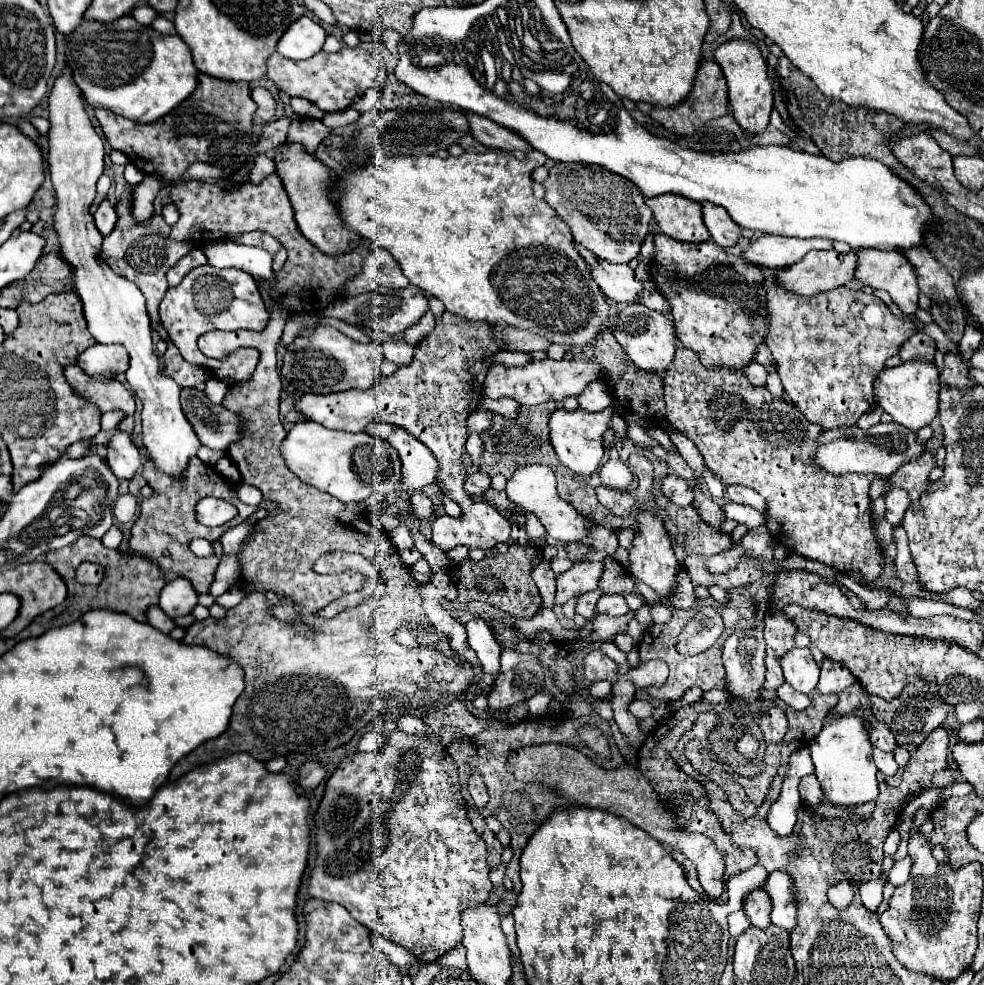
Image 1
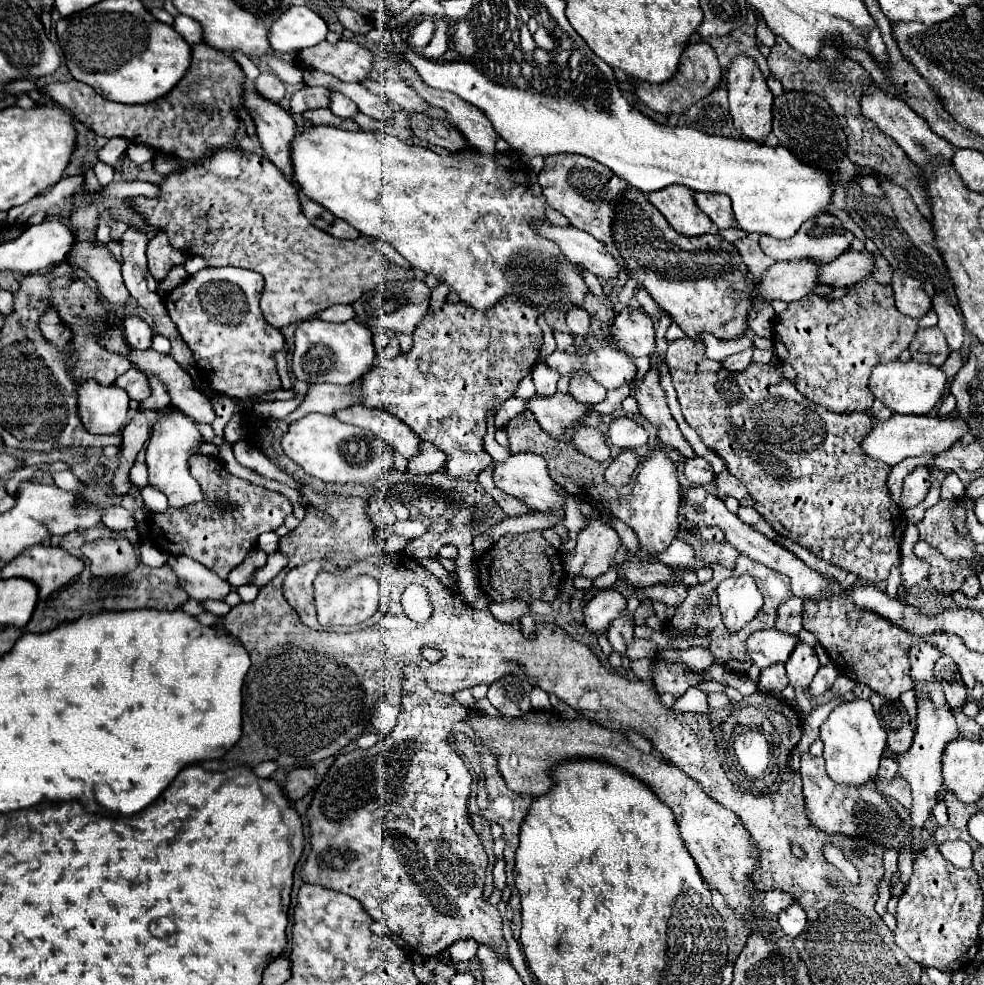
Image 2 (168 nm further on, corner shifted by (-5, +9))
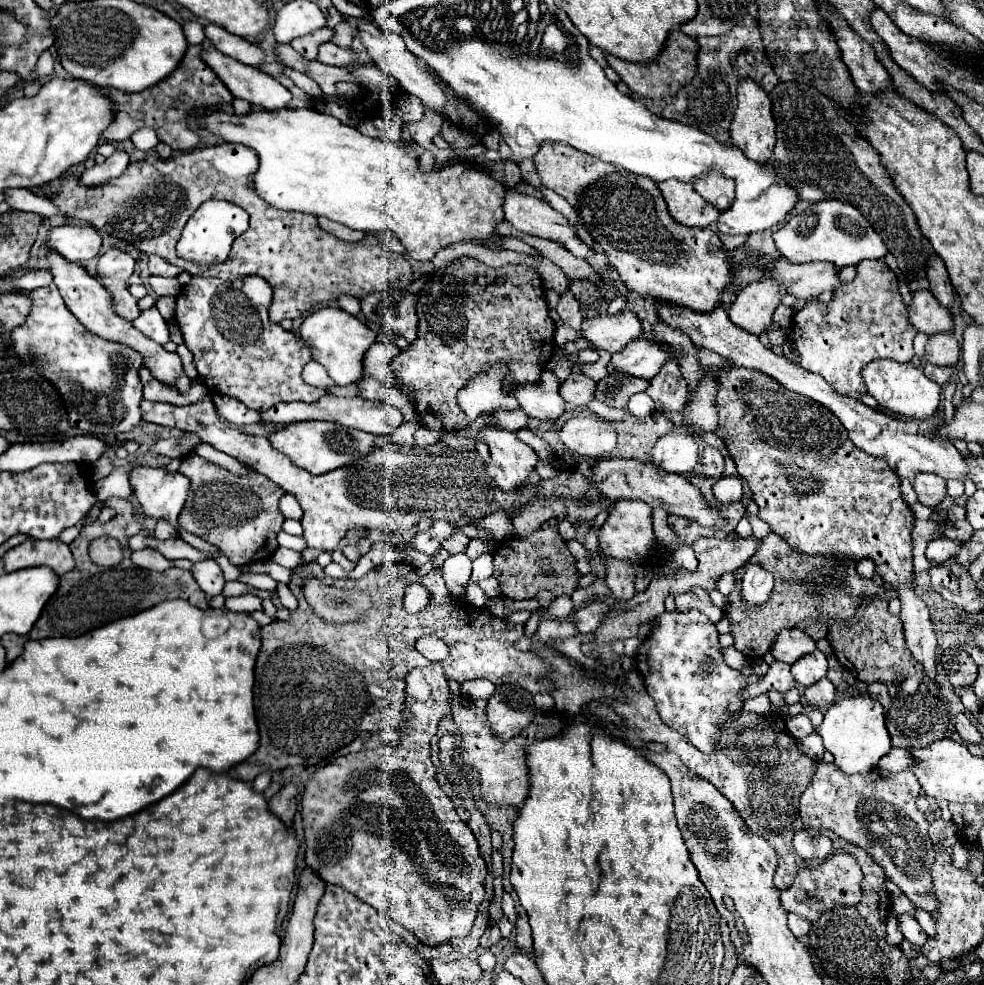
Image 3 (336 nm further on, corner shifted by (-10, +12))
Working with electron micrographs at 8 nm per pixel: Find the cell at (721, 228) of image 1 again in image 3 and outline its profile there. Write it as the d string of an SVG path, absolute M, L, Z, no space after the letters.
M706 174L692 186L706 202L716 206L720 212L728 210L728 206L734 202L734 182L728 178L720 178L718 174Z

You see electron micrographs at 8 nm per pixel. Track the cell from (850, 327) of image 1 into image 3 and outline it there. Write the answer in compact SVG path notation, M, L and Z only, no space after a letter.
M864 260L856 268L856 278L844 282L834 292L832 302L810 302L792 316L788 338L800 352L800 366L808 372L820 374L838 394L850 392L866 394L862 370L868 362L890 358L896 362L910 362L914 356L912 340L916 328L908 322L906 304L898 292L894 272L884 260Z

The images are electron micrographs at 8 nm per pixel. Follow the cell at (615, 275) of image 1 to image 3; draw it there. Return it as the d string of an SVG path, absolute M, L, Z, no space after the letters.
M508 190L506 198L504 198L504 216L506 220L516 228L516 230L522 230L522 232L528 232L528 234L534 234L534 236L540 236L540 238L548 238L552 242L558 242L562 244L570 254L574 254L576 258L592 258L596 254L596 248L592 244L586 244L578 234L576 234L576 226L570 224L570 220L566 220L560 212L556 212L548 202L544 200L536 200L532 196L524 196L520 194L518 190Z

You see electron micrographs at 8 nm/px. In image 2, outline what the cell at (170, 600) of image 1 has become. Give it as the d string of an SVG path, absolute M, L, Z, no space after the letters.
M173 555L169 559L169 565L177 573L181 587L189 593L189 597L197 601L207 601L207 599L223 601L231 591L227 581L217 577L213 571L209 571L205 565L201 565L195 559L189 559L185 555Z

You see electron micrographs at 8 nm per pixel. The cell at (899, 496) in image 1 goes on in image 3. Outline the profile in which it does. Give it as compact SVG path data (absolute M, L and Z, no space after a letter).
M920 472L914 478L914 492L918 496L918 502L924 506L938 506L946 496L946 480L938 478L936 474Z

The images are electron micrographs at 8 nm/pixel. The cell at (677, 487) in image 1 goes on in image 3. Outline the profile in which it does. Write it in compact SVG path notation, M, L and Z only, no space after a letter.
M716 448L702 450L702 474L708 478L720 478L724 472L724 458Z

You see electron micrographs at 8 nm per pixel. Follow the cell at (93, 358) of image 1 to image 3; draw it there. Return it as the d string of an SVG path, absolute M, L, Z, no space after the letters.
M156 306L144 310L144 312L134 320L134 326L136 326L144 336L148 336L150 340L154 340L154 342L158 342L158 344L166 344L166 342L170 340L168 324L166 324L166 320L160 316L160 312L158 312Z

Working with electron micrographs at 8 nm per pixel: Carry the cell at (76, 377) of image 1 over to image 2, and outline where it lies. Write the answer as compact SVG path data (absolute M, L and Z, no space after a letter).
M131 367L127 373L123 373L121 377L117 377L115 385L123 387L133 401L145 401L151 395L149 379L143 377L143 373L139 369L135 369L135 367Z

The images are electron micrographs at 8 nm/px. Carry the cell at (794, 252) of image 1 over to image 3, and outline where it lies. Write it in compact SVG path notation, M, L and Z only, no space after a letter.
M836 200L814 202L804 212L792 216L792 220L784 228L776 230L772 238L778 252L794 264L826 260L834 262L838 268L844 268L848 264L858 264L864 258L882 260L888 252L884 242L880 240L880 236L874 234L872 226L868 226L868 220L864 216L854 206Z

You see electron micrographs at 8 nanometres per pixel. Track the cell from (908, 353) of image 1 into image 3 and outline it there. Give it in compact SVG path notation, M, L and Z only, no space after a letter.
M954 332L932 334L926 344L926 362L934 366L952 366L960 358L960 346Z

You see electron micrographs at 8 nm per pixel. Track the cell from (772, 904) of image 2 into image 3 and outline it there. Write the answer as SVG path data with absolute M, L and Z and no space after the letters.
M834 852L826 862L818 864L816 868L802 870L796 876L794 884L780 892L780 904L784 906L786 912L800 914L808 918L810 922L814 922L820 918L822 912L834 906L858 904L860 902L860 882L862 882L862 870L856 864L856 860L846 852Z

